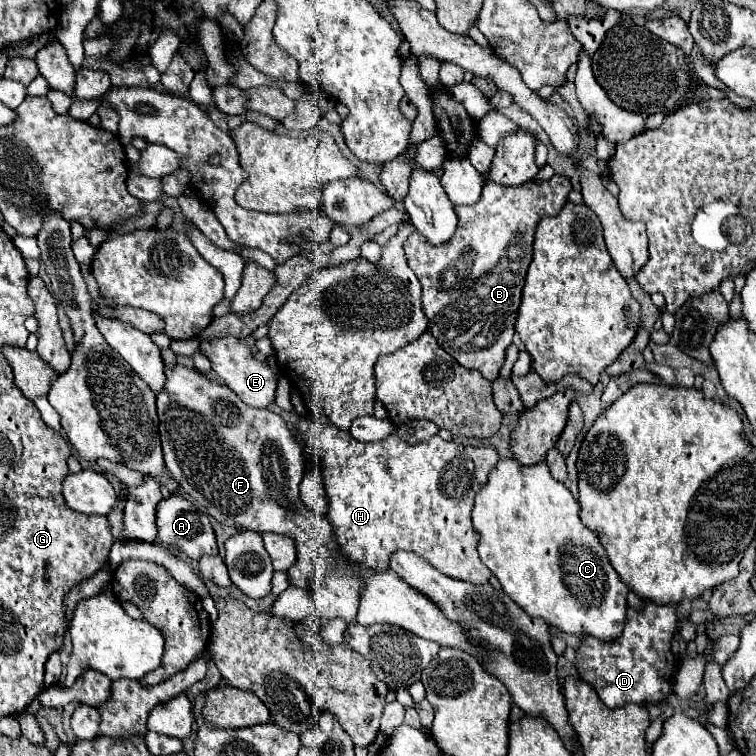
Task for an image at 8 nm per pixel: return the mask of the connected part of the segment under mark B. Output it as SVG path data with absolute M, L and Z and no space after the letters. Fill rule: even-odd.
M554 175L548 181L518 187L486 181L480 201L476 205L454 207L458 217L458 229L450 241L436 247L418 231L414 231L404 241L408 267L416 273L422 285L422 311L428 317L428 331L434 335L438 345L442 345L442 349L446 349L462 367L478 369L488 381L498 375L504 363L506 347L512 343L524 277L532 261L532 241L536 223L542 215L556 215L568 201L570 191L572 185L564 175Z

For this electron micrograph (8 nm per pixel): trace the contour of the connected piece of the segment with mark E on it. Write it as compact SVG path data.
M220 337L218 341L200 341L200 349L210 359L214 373L228 385L246 405L252 407L268 407L274 403L278 373L268 365L268 361L254 359L252 351L236 337Z

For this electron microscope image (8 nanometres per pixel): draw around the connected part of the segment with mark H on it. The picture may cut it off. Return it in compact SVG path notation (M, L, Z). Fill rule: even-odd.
M300 415L294 427L314 455L316 463L320 463L318 469L328 499L326 519L332 525L338 551L350 565L358 565L360 569L362 563L368 569L388 569L392 553L412 551L452 579L476 585L488 583L492 573L478 557L478 535L474 533L470 513L478 489L486 483L490 469L494 469L498 463L498 451L492 445L462 447L454 441L444 441L440 435L434 435L424 443L410 445L398 439L394 433L376 443L362 443L354 439L350 431L342 431L330 423L308 419L304 415Z

